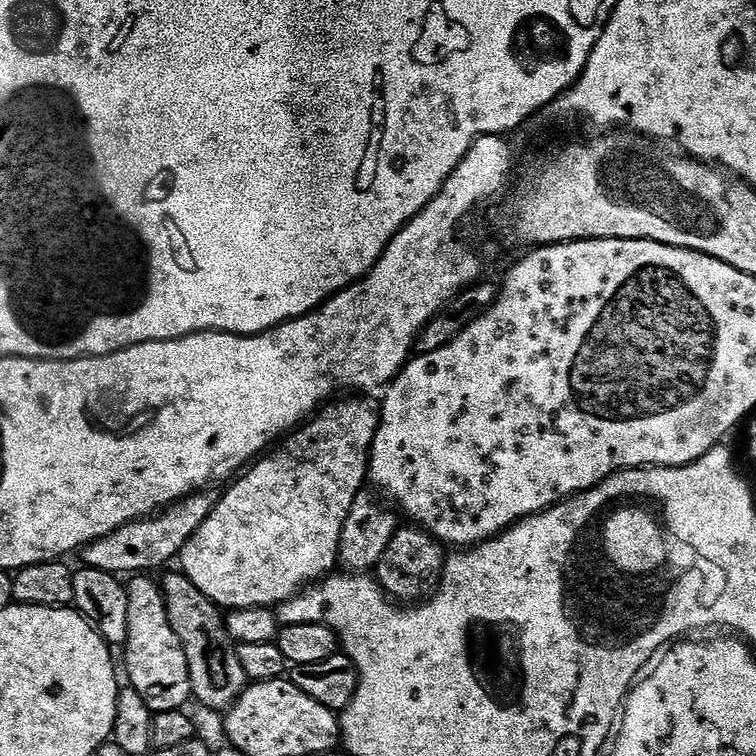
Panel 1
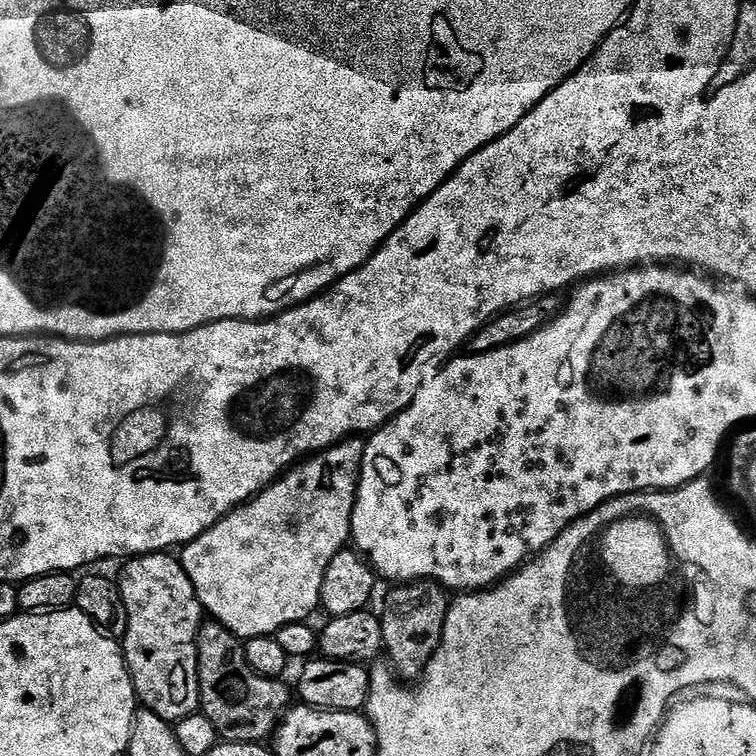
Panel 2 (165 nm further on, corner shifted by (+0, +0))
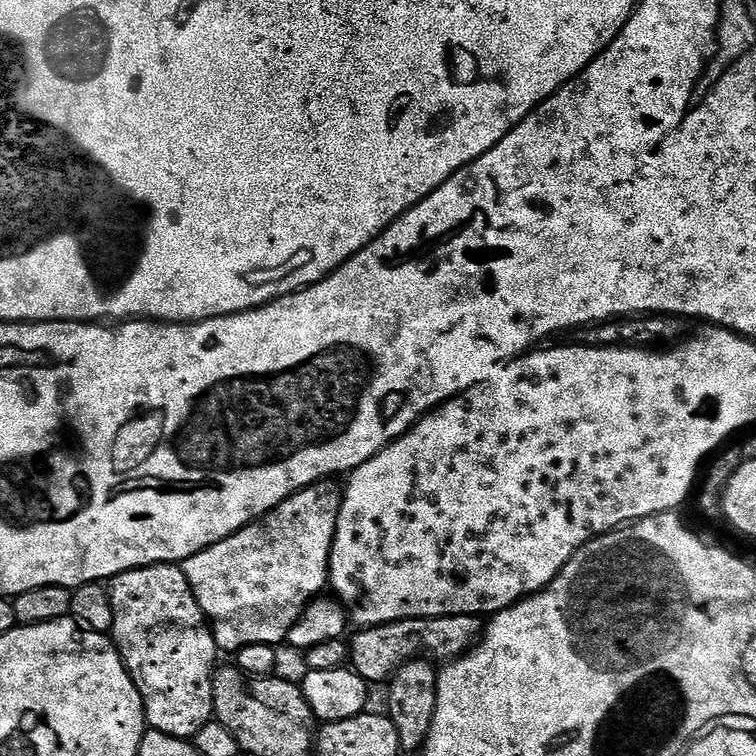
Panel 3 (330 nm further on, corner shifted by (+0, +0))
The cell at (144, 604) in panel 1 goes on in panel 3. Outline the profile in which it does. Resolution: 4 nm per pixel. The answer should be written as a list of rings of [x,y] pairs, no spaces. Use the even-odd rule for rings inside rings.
[[[151,564],[123,572],[110,581],[114,622],[110,639],[120,651],[126,670],[144,703],[144,719],[148,728],[174,738],[192,740],[214,718],[213,675],[218,667],[218,649],[208,618],[186,582],[183,567],[175,564]]]

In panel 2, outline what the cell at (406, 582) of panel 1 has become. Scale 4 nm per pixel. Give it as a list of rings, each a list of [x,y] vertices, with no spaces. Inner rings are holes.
[[[417,580],[393,589],[384,600],[384,612],[379,613],[383,651],[386,656],[388,652],[387,663],[401,681],[416,682],[424,675],[430,658],[438,650],[450,600],[444,597],[447,596],[445,589],[431,580]]]

